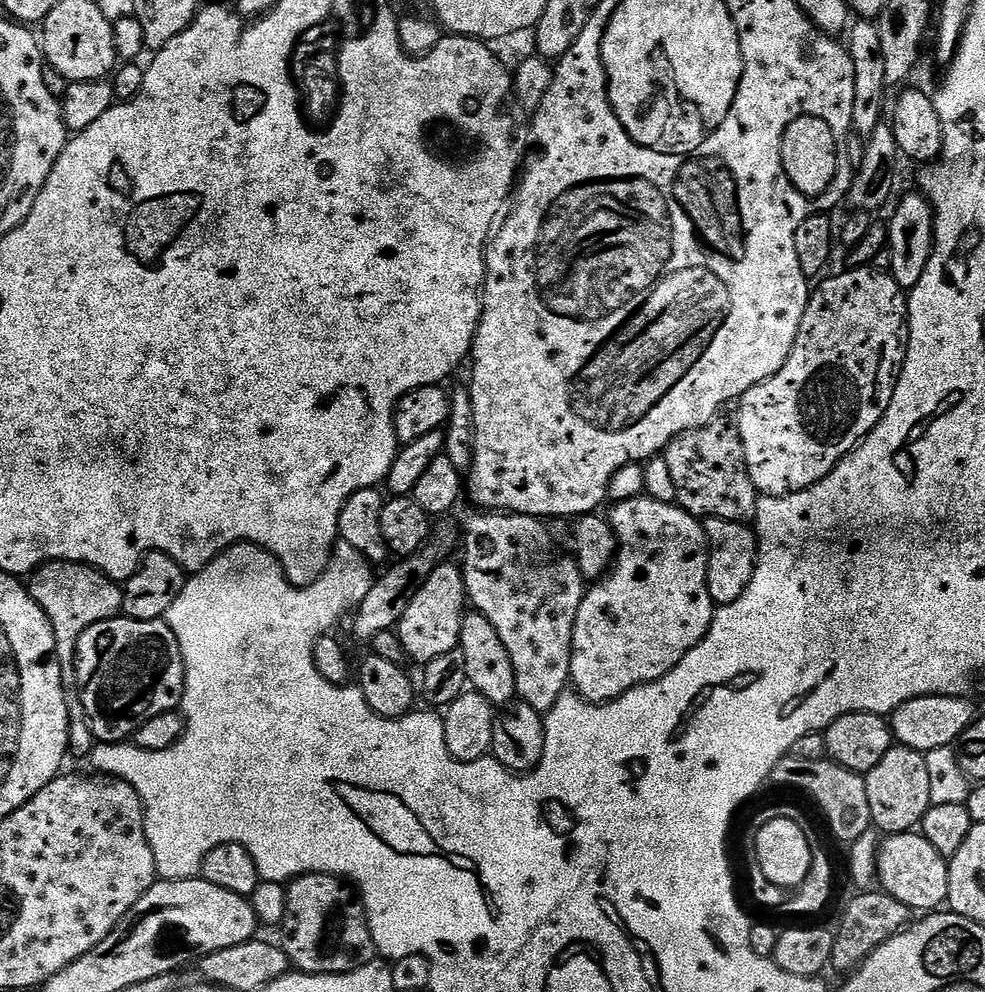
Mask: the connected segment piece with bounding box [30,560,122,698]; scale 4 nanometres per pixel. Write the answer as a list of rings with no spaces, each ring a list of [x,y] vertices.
[[[52,560],[31,573],[30,591],[34,602],[46,614],[54,630],[56,657],[62,670],[62,686],[65,696],[77,695],[76,687],[76,651],[78,638],[103,620],[111,620],[122,609],[122,588],[115,580],[89,568],[87,564],[75,564],[69,560]]]

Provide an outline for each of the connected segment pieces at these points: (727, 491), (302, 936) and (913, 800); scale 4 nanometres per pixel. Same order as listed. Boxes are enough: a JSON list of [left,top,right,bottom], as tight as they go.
[[662,418,758,525],[282,872,377,976],[864,746,934,834]]

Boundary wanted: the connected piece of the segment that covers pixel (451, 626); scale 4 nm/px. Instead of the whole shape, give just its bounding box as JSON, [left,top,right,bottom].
[398,562,465,666]

